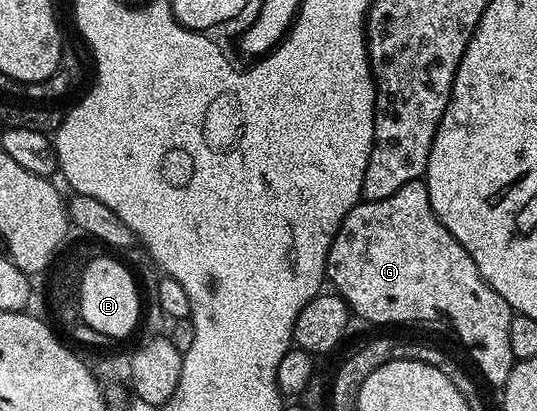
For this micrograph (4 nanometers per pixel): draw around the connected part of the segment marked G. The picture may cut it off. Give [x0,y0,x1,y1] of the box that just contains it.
[325,179,515,389]

